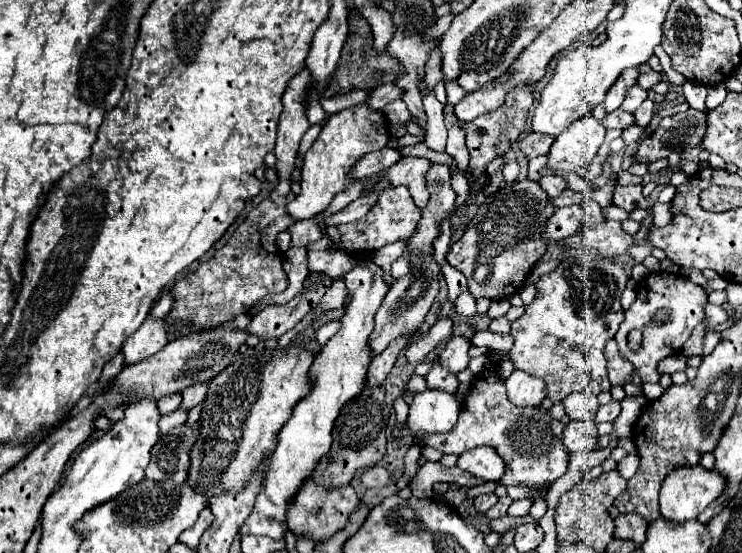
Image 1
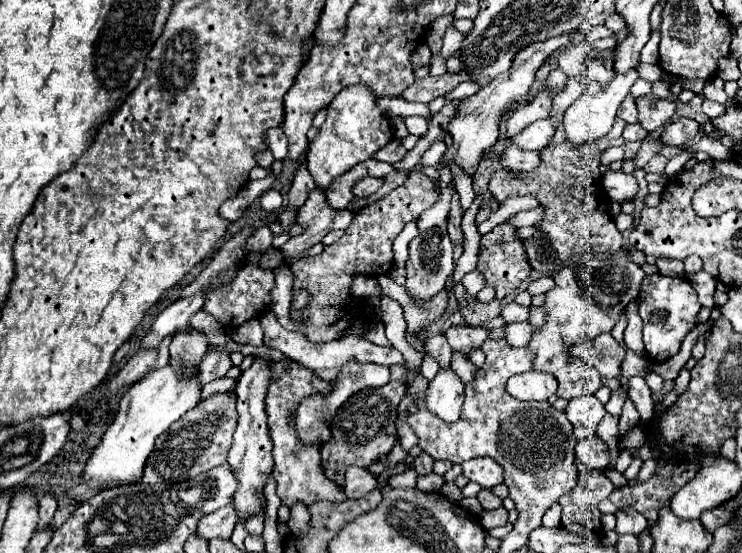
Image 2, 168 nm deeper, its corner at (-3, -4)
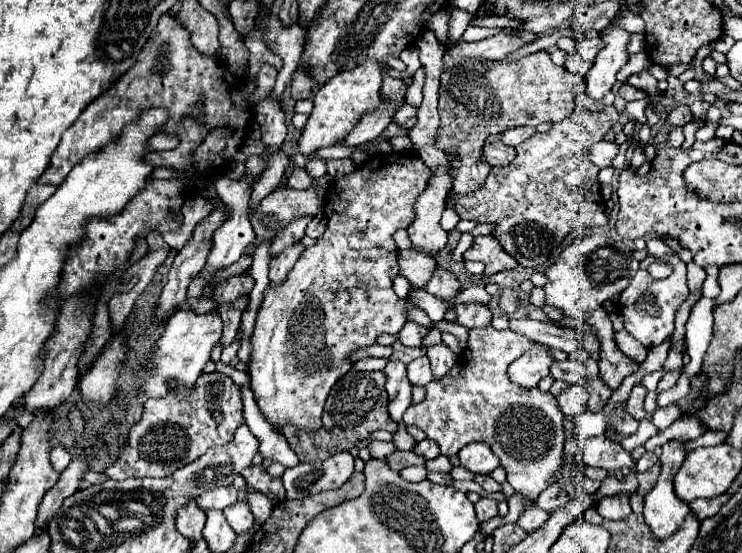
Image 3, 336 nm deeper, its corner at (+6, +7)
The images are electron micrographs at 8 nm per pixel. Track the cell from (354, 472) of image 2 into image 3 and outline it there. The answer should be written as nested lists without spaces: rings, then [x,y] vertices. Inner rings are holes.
[[[349,451],[335,453],[325,461],[299,463],[297,467],[285,469],[283,483],[287,499],[303,499],[317,495],[319,491],[339,489],[353,473],[353,457]]]

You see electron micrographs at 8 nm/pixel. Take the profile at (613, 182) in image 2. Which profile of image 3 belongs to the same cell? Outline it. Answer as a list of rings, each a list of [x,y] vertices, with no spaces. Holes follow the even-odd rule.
[[[599,141],[599,143],[591,145],[591,149],[589,149],[589,159],[591,159],[599,169],[603,169],[603,167],[611,167],[611,161],[615,159],[617,153],[619,153],[617,143],[613,143],[613,141]]]

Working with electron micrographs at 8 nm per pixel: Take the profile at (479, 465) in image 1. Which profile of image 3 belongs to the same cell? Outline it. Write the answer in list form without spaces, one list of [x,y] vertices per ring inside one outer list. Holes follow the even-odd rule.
[[[475,441],[465,445],[459,453],[457,453],[461,467],[473,471],[473,473],[491,473],[493,469],[499,467],[499,457],[495,457],[495,453],[491,451],[491,447],[483,441]]]

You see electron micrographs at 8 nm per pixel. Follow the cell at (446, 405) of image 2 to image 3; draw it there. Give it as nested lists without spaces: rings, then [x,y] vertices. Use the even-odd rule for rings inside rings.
[[[433,345],[433,347],[427,347],[427,357],[431,361],[431,371],[435,373],[437,379],[441,379],[455,363],[455,353],[447,347],[447,345]]]

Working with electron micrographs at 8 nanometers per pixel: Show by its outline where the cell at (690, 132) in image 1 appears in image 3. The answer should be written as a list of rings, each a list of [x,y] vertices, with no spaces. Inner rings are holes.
[[[679,105],[679,107],[675,107],[675,109],[667,115],[667,123],[669,123],[671,127],[683,127],[683,125],[687,125],[691,119],[693,119],[693,113],[691,113],[691,109],[689,109],[687,105]]]

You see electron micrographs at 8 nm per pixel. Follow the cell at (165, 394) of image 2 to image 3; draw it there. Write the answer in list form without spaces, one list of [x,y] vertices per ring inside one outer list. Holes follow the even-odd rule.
[[[179,309],[175,311],[165,327],[163,337],[157,341],[157,347],[153,351],[153,365],[151,369],[139,369],[137,371],[137,389],[143,391],[147,397],[165,397],[171,393],[167,387],[167,379],[173,377],[179,381],[179,385],[193,387],[197,377],[201,375],[203,367],[209,361],[211,349],[219,345],[219,337],[223,331],[223,321],[217,317],[217,311],[197,315],[193,309]]]

